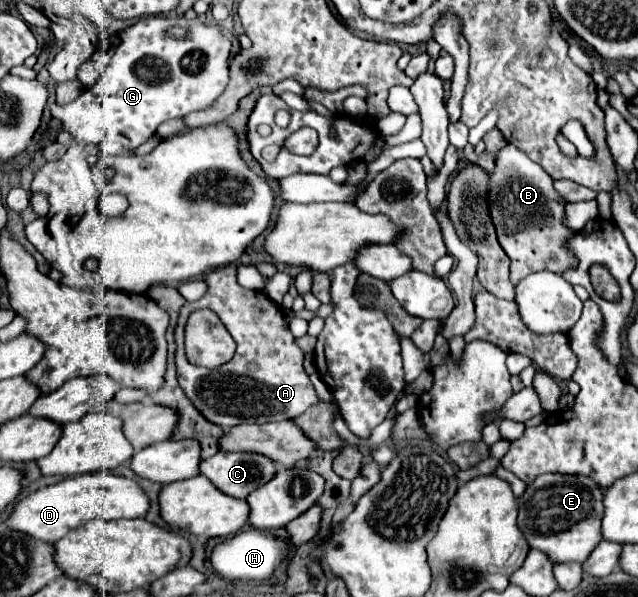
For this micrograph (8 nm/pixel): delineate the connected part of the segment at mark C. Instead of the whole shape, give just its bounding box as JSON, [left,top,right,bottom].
[200,451,276,499]

